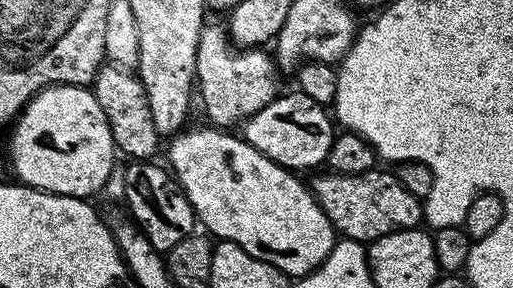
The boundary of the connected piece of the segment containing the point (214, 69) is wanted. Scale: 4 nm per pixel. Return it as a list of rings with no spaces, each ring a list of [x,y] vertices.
[[[203,24],[198,54],[196,55],[196,93],[202,96],[202,109],[211,126],[241,126],[246,118],[268,107],[279,96],[280,88],[270,72],[275,72],[276,61],[265,48],[244,49],[232,47],[227,30],[218,25]]]

